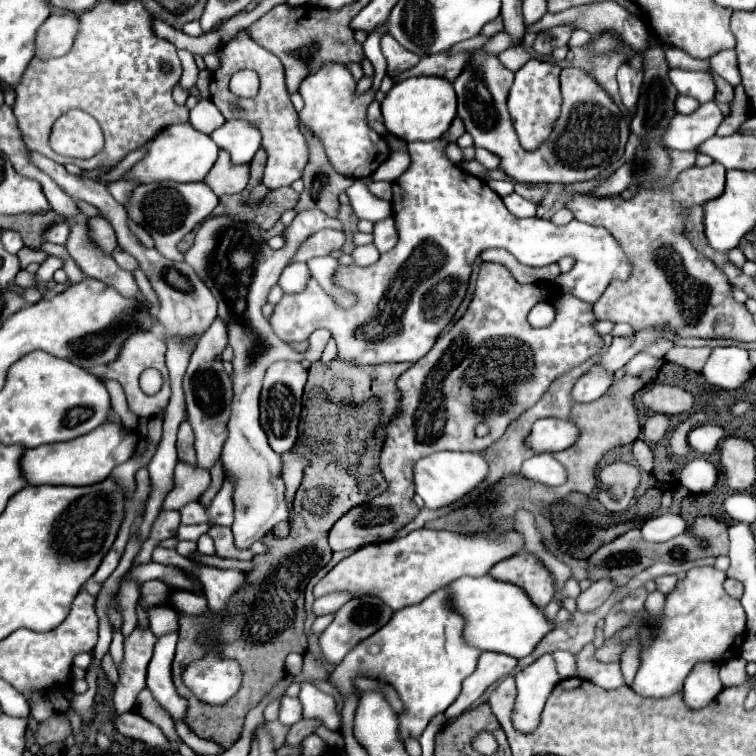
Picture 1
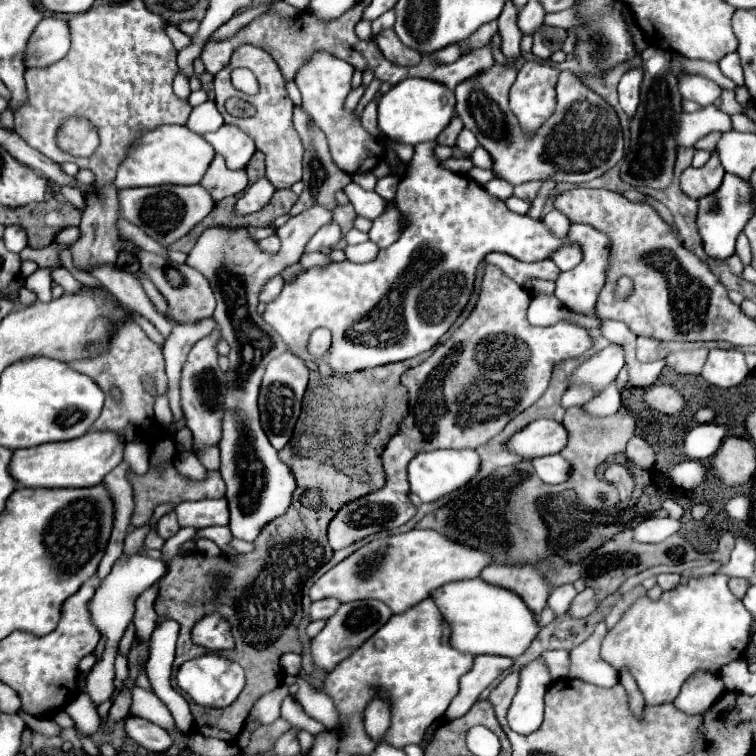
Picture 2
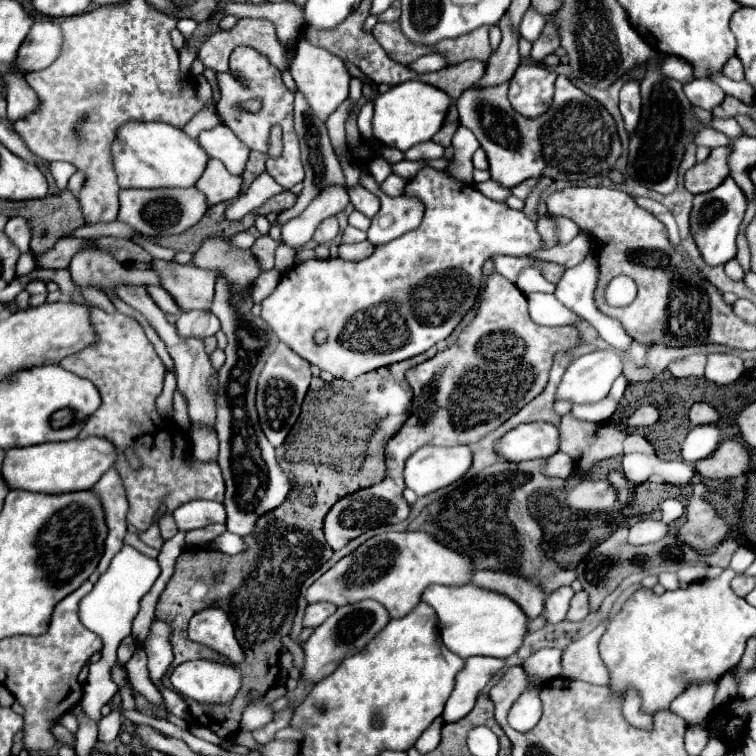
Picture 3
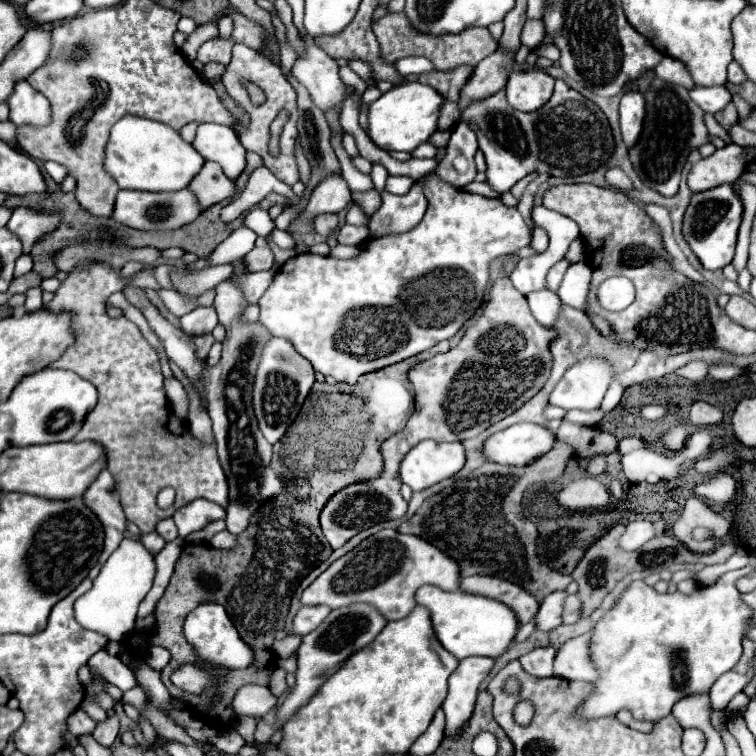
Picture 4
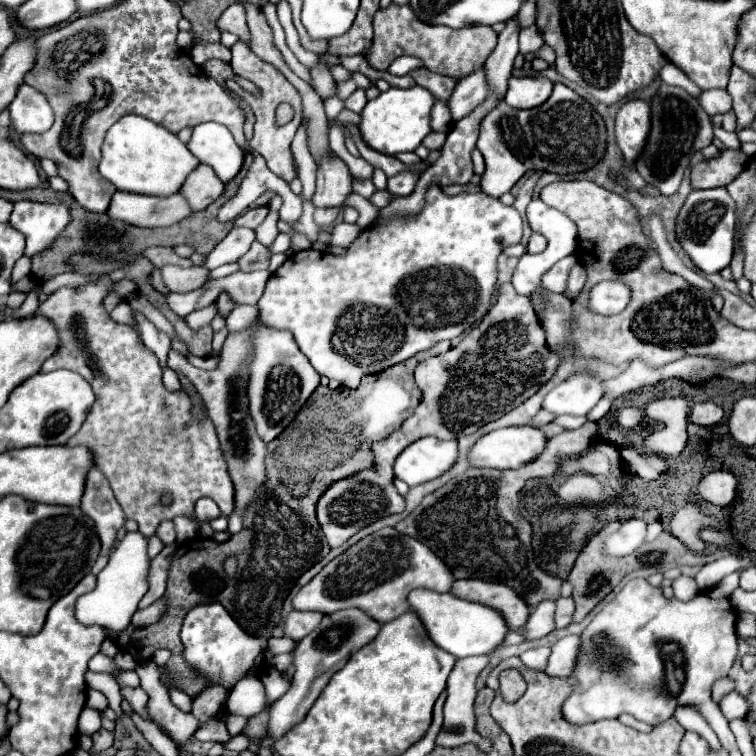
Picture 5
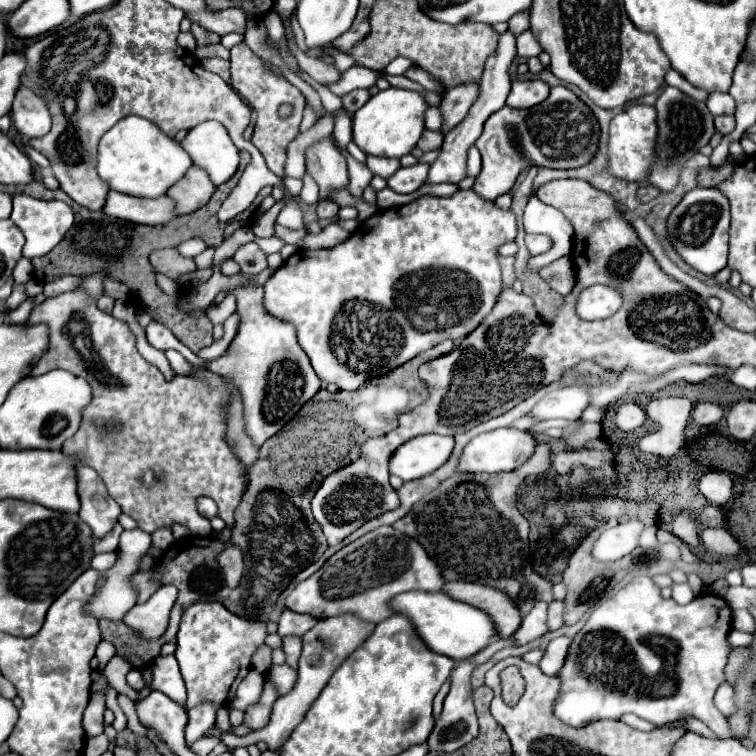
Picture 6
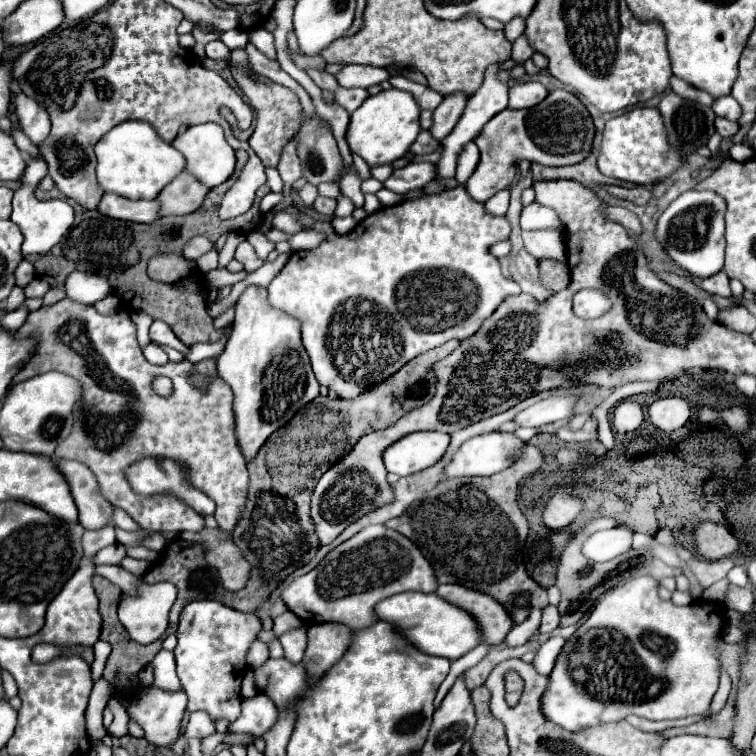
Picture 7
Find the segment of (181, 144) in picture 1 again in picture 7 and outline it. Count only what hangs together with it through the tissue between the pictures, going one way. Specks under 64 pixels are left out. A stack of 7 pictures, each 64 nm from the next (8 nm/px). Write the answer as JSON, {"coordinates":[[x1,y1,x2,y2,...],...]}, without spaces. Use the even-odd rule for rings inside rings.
{"coordinates":[[128,120,106,132,96,144,96,176,106,192,128,196,130,200,152,200,166,184,170,184,186,166,186,158,170,142,164,142,158,132,140,120]]}

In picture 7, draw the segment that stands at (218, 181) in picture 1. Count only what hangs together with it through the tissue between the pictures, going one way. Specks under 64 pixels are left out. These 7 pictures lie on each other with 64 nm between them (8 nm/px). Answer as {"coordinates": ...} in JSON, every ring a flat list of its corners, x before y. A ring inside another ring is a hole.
{"coordinates":[[182,172,172,180,158,196,164,214,190,214,198,210,206,198,210,188,202,184,194,174]]}

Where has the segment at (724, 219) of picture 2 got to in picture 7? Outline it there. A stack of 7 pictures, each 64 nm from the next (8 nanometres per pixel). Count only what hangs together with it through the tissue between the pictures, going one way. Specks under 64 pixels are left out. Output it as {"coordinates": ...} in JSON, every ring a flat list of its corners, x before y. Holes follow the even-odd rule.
{"coordinates":[[688,190,678,196,660,216,656,238,664,244,668,256,696,278,710,278,724,266,724,212,726,202,710,190]]}

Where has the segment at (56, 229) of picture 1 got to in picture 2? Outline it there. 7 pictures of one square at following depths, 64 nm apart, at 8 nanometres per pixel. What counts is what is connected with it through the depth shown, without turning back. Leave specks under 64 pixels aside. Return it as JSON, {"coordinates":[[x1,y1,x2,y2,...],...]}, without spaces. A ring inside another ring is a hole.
{"coordinates":[[70,226,70,228,64,228,60,234,56,234,54,242,56,242,56,244,64,244,64,246,72,246,72,244,74,244,78,238,80,238,78,228]]}

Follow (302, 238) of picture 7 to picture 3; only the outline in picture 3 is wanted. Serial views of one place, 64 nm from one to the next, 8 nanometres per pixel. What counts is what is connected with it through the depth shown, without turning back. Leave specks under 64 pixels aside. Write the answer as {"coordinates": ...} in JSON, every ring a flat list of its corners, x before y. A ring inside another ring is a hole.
{"coordinates":[[348,226,342,234,344,244,356,244,356,242,362,242,362,240,366,240,366,232,362,232,358,228,352,228,352,226]]}

